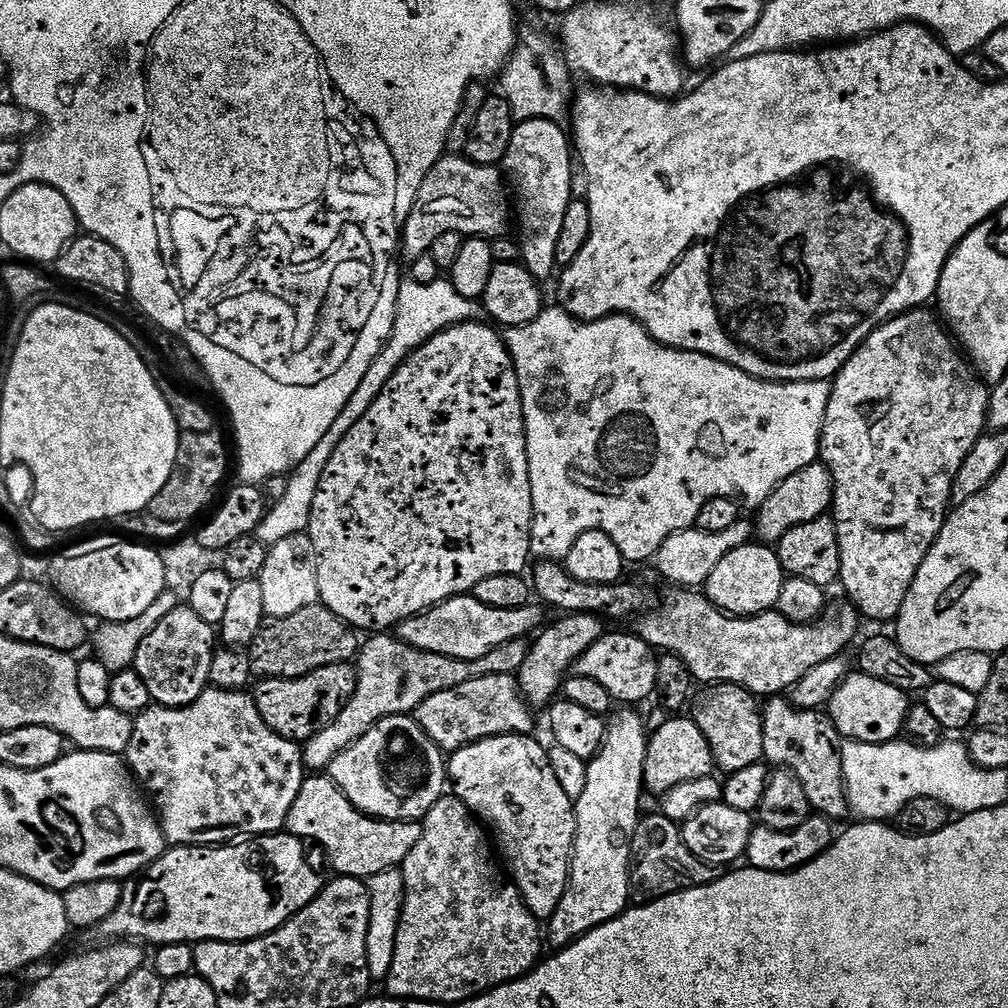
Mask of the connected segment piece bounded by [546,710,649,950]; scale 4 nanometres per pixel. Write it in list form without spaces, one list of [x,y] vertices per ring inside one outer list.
[[[620,710],[607,721],[604,734],[604,747],[587,761],[588,781],[586,790],[576,801],[576,840],[572,843],[570,857],[570,875],[568,888],[564,891],[558,910],[546,924],[546,940],[559,950],[573,944],[575,940],[602,926],[607,920],[621,916],[629,907],[630,901],[630,869],[632,867],[632,839],[636,827],[640,825],[640,792],[645,791],[644,767],[646,766],[646,750],[649,733],[644,732],[644,720],[636,710]]]

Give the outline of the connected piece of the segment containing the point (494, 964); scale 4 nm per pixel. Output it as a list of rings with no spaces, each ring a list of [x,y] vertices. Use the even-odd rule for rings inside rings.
[[[445,794],[428,811],[423,818],[424,833],[418,838],[418,846],[410,850],[410,854],[404,859],[402,871],[404,874],[404,905],[400,911],[400,925],[396,935],[394,946],[394,962],[390,962],[390,970],[386,977],[388,984],[387,995],[398,1000],[427,1000],[429,1005],[456,1004],[463,1005],[465,1000],[473,999],[485,992],[491,992],[493,988],[499,988],[501,984],[508,984],[511,980],[519,980],[520,977],[531,972],[542,959],[540,953],[540,940],[542,944],[542,924],[536,919],[534,913],[526,906],[520,889],[511,879],[506,878],[499,863],[492,864],[492,848],[484,837],[485,829],[474,819],[461,800],[455,795]]]

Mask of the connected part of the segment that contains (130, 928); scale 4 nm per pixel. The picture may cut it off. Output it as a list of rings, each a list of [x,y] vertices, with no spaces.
[[[277,830],[266,836],[256,836],[255,838],[244,838],[241,844],[228,844],[225,848],[200,848],[201,846],[172,846],[152,863],[149,868],[144,869],[135,878],[129,879],[120,889],[120,901],[110,914],[98,926],[98,932],[104,935],[103,939],[108,942],[139,942],[141,945],[159,946],[162,944],[183,944],[185,942],[199,942],[201,940],[226,940],[229,942],[239,942],[241,940],[256,940],[259,936],[270,934],[278,930],[291,916],[297,914],[305,908],[323,889],[326,883],[325,877],[320,877],[314,869],[308,865],[308,856],[304,853],[305,845],[299,836],[289,834],[284,830]]]

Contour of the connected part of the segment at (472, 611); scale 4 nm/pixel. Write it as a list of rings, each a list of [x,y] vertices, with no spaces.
[[[471,594],[454,596],[427,612],[403,620],[398,626],[398,639],[423,652],[442,654],[455,660],[480,660],[506,642],[531,637],[541,627],[541,609],[535,607],[494,610],[494,606],[482,606],[482,602],[475,600]]]

